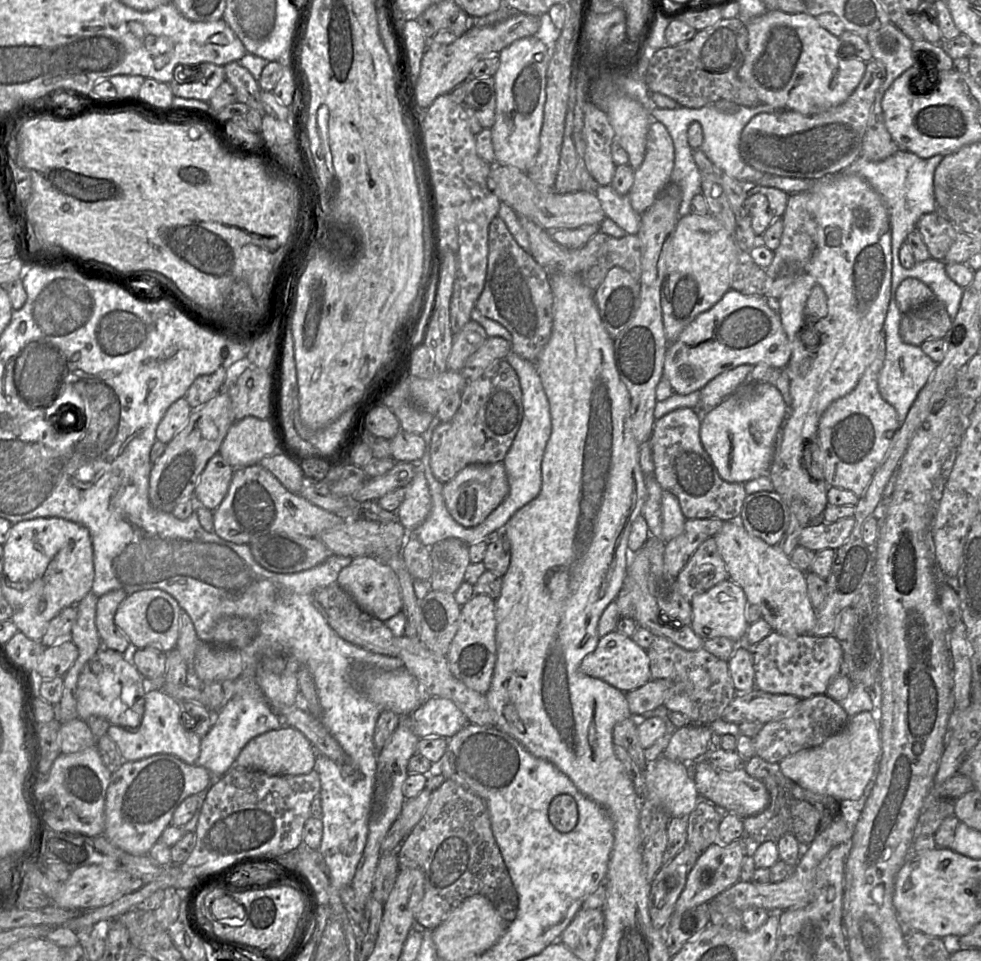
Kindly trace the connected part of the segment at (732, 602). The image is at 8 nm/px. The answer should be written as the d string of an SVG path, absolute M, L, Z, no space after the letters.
M730 579L723 580L691 599L692 621L690 627L704 641L715 637L727 637L739 644L743 642L749 627L744 615L747 604L743 589Z

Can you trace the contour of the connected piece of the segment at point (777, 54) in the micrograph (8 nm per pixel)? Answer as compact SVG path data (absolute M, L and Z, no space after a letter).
M767 10L763 15L745 22L748 33L747 53L738 75L753 88L760 104L775 110L793 110L813 115L844 103L860 83L866 63L858 58L840 55L840 39L821 27L816 17L801 12L788 14L780 10Z

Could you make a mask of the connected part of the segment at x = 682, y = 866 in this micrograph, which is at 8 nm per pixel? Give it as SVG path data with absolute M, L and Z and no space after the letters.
M685 845L656 873L649 894L649 915L654 928L663 928L674 913L675 904L685 887L687 876L699 856L700 853Z

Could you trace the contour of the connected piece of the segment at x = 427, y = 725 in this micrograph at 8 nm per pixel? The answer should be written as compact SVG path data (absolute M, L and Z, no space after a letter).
M431 697L411 715L411 726L414 733L420 738L440 736L449 739L459 732L468 723L464 714L456 704L447 698Z

